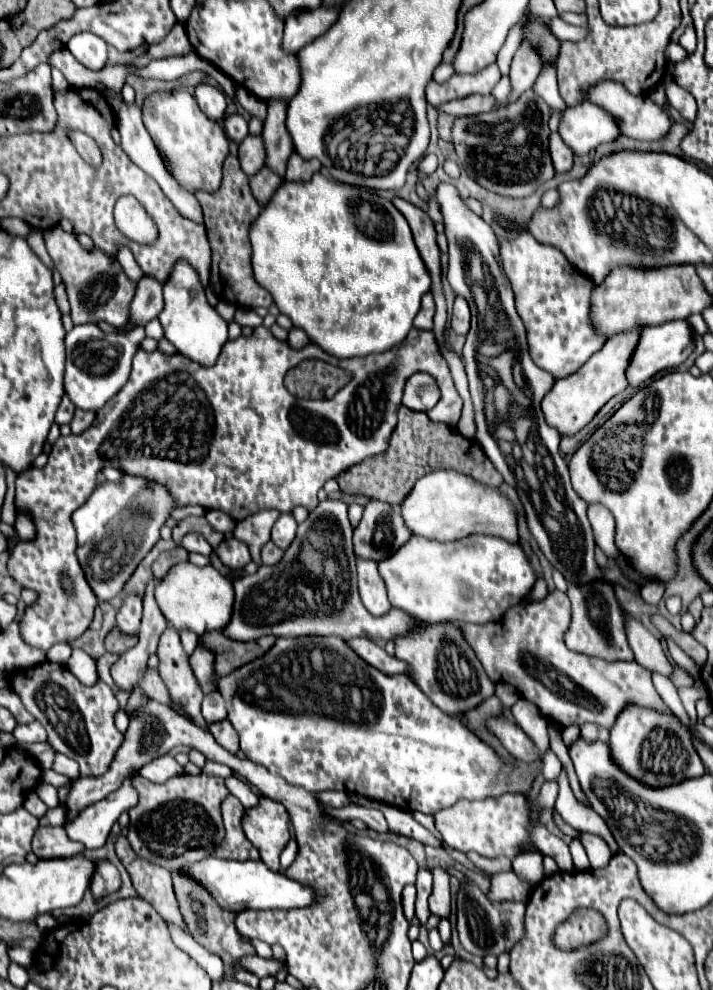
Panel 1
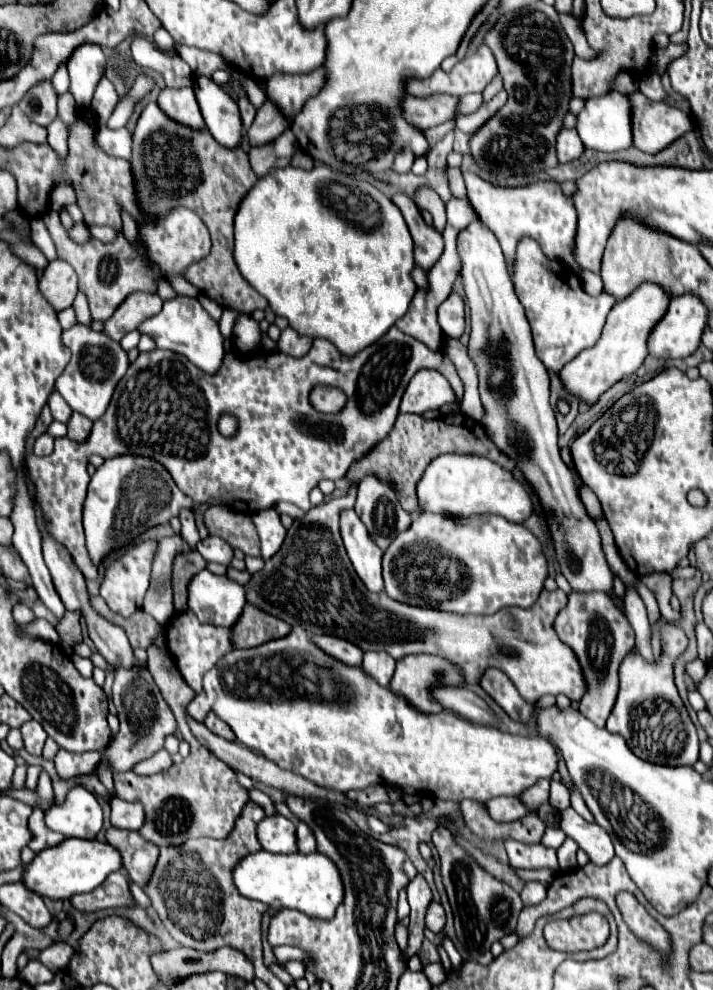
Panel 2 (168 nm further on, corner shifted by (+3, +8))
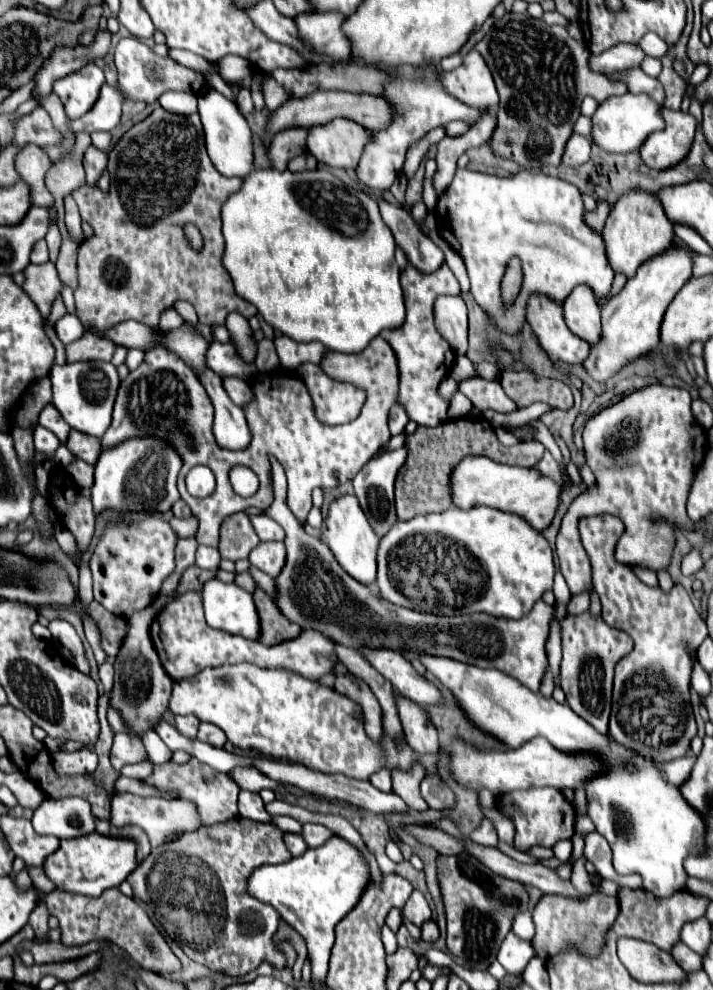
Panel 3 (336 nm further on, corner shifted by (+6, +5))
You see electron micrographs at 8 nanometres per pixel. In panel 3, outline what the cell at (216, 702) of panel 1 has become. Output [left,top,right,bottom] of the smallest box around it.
[176,715,200,737]

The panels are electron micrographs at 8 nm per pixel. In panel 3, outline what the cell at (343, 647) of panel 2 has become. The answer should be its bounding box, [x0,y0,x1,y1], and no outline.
[150,591,336,679]

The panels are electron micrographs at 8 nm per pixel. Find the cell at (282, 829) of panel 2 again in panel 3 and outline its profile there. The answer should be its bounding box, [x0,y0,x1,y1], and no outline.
[286,833,308,857]

